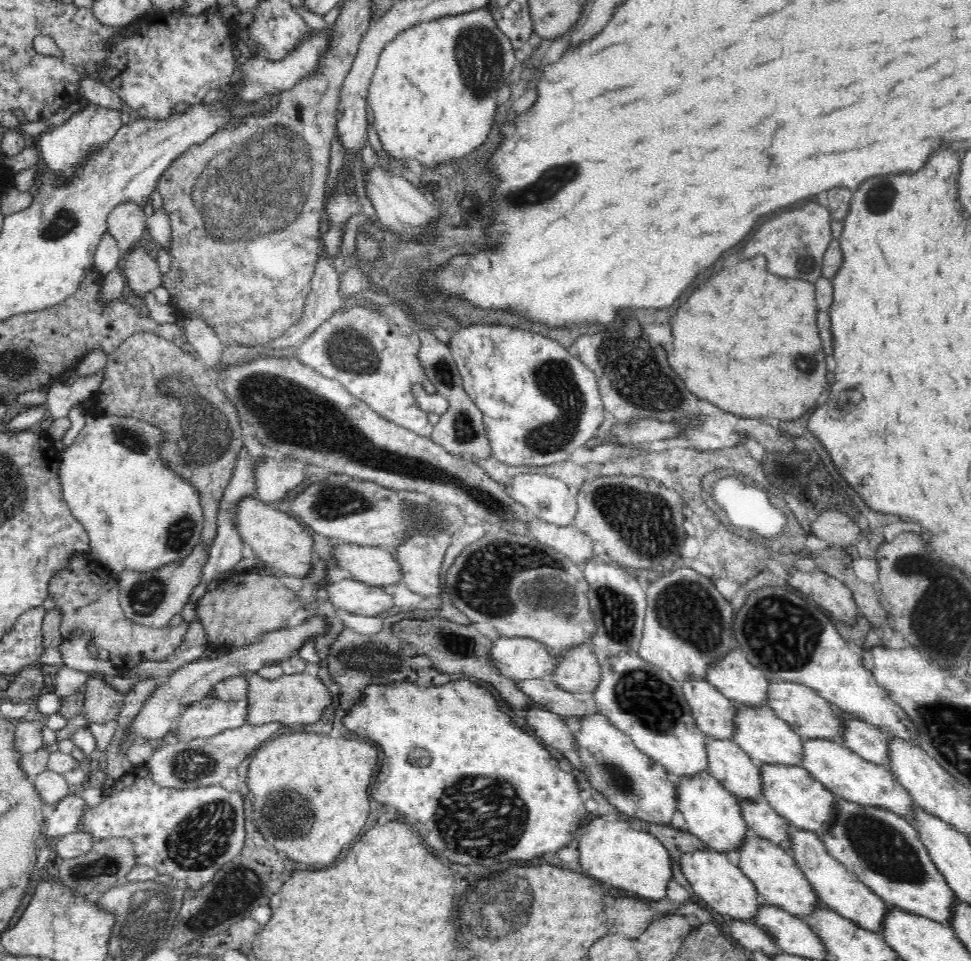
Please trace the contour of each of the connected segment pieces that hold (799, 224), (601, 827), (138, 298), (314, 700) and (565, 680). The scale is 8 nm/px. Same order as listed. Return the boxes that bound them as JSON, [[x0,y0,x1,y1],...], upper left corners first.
[[738,203,832,283],[579,817,673,898],[123,247,162,304],[248,670,332,726],[551,643,602,694]]

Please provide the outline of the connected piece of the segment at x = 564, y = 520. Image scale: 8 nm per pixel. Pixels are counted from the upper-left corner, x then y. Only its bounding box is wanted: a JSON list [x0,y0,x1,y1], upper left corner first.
[506,474,578,526]

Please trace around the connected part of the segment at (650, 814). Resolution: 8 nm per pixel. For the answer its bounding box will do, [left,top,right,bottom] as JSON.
[573,714,679,826]

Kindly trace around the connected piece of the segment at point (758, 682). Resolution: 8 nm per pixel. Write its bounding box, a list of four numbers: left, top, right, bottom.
[707,646,771,708]

